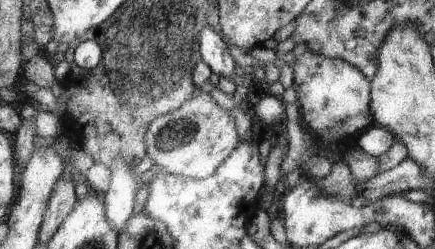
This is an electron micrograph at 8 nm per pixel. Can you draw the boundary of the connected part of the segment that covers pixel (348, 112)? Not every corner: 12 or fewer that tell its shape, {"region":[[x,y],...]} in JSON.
{"region":[[307,50],[293,88],[315,139],[375,125],[372,82],[341,58]]}

